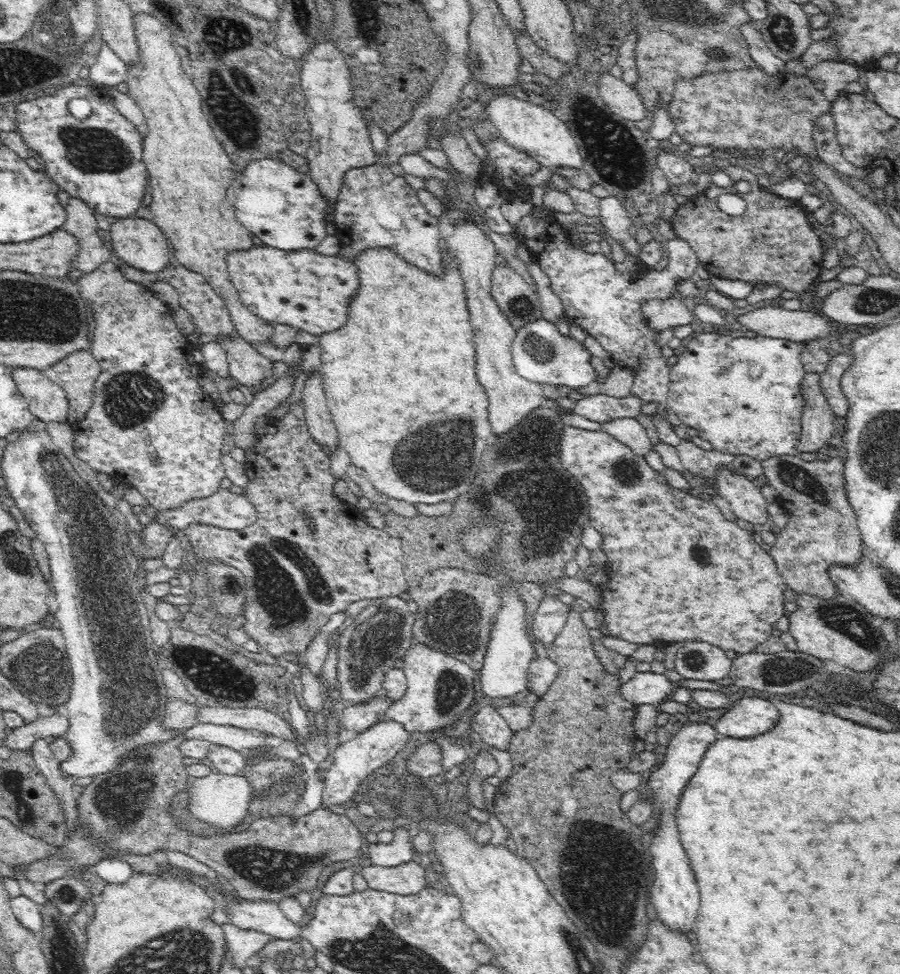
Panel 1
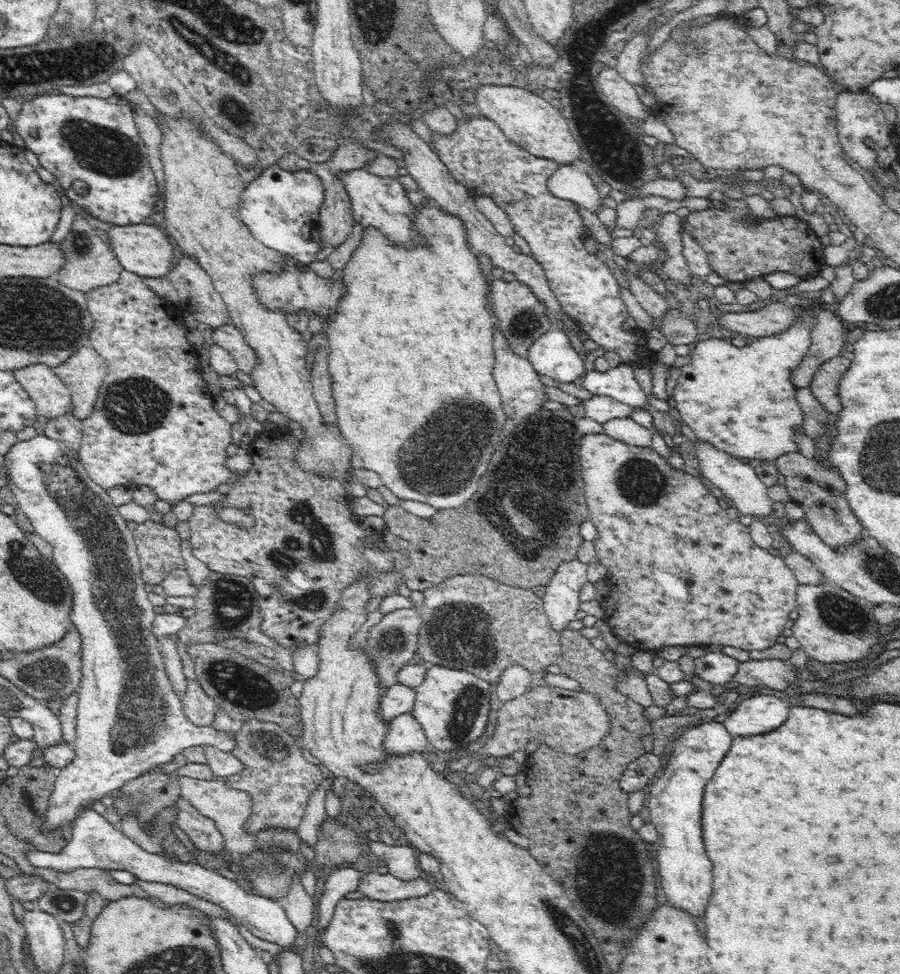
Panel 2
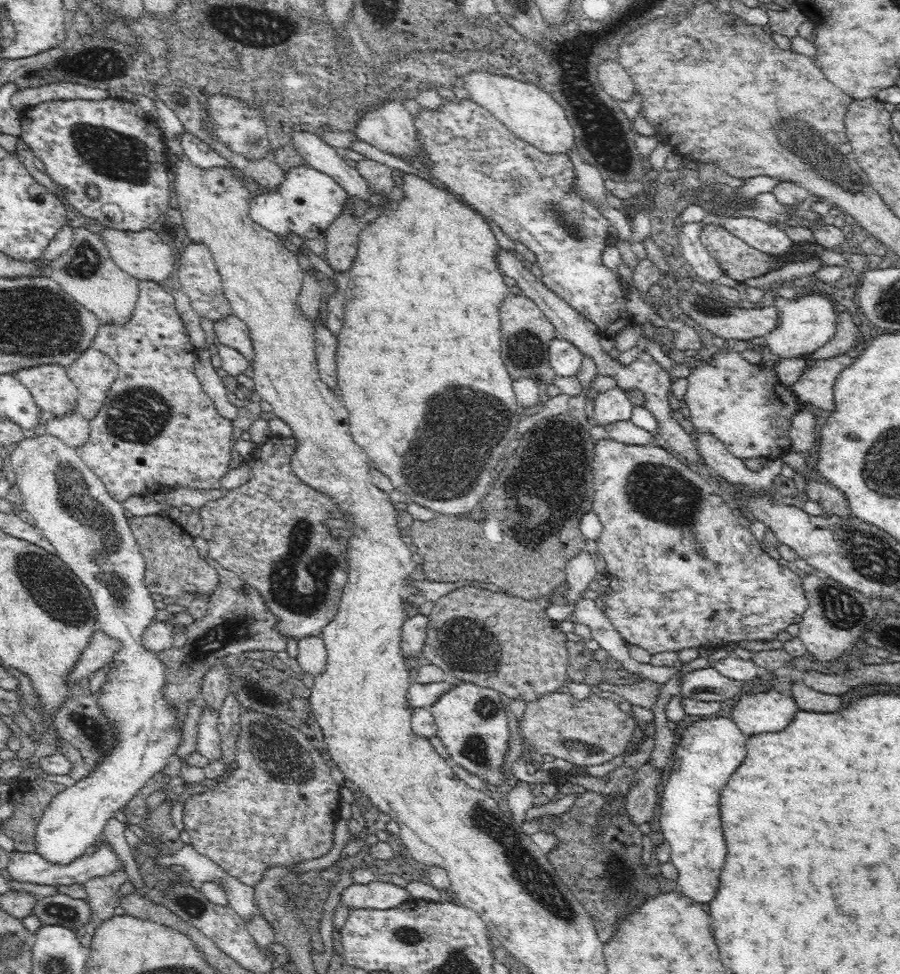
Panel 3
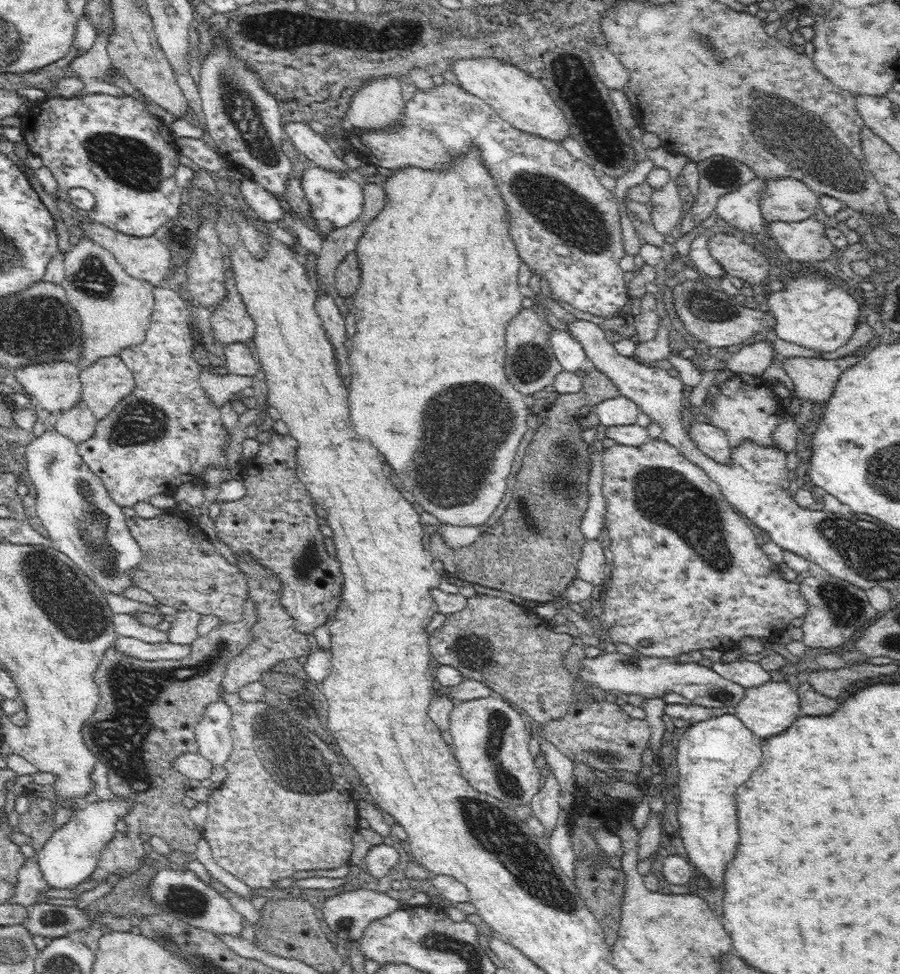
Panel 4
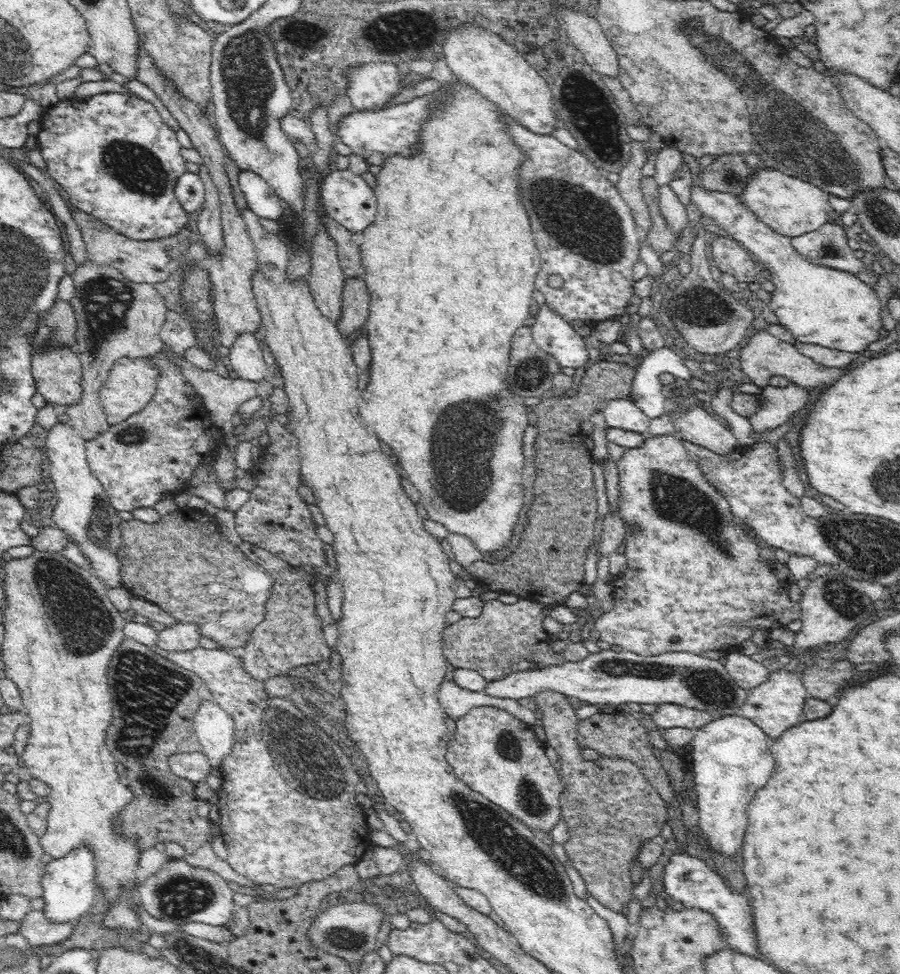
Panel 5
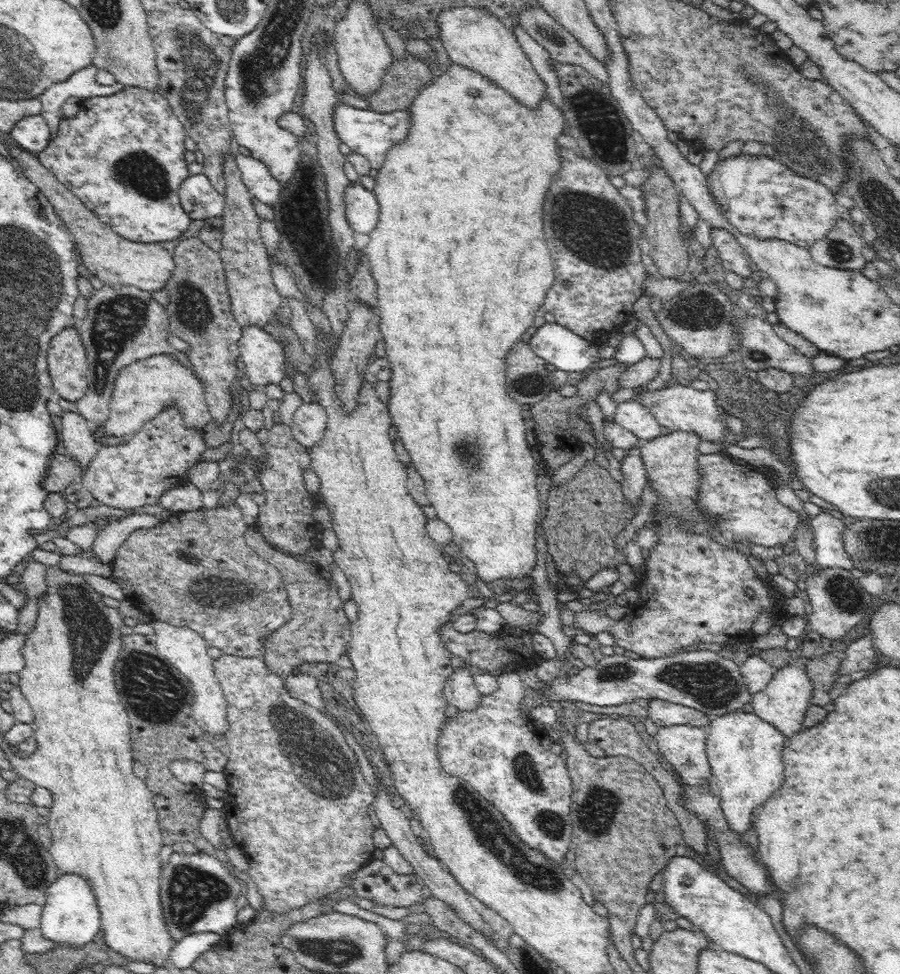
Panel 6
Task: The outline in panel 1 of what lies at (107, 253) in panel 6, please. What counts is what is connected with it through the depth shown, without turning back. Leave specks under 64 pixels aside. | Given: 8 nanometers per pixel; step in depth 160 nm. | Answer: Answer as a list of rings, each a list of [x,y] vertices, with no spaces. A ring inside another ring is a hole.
[[[118,218],[109,231],[114,256],[122,264],[152,273],[160,273],[170,264],[169,240],[152,220]]]

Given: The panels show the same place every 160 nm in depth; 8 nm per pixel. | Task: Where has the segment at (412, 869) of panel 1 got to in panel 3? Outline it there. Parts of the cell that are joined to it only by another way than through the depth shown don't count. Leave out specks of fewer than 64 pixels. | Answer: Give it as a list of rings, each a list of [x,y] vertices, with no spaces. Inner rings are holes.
[[[372,881],[371,883],[354,883],[345,888],[339,895],[341,906],[347,907],[349,912],[354,909],[370,908],[374,910],[388,910],[401,905],[412,898],[408,889],[401,888],[394,883]]]

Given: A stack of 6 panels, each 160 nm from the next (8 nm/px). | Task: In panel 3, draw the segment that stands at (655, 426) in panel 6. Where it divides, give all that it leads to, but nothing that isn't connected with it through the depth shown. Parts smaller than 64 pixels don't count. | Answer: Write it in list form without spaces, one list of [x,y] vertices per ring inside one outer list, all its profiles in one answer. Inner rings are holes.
[[[615,387],[598,393],[593,400],[594,416],[601,425],[612,424],[621,420],[629,420],[635,407],[622,389]]]

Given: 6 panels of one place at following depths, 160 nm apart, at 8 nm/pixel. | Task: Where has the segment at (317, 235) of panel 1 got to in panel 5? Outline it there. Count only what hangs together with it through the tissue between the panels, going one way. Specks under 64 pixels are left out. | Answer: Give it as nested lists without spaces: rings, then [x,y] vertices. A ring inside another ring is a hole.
[[[336,169],[323,179],[321,202],[330,218],[352,233],[362,232],[367,226],[370,226],[377,213],[377,198],[373,188],[361,176],[348,169],[343,171]],[[251,170],[238,175],[238,186],[244,192],[249,208],[262,218],[276,220],[282,214],[282,200],[264,178]]]

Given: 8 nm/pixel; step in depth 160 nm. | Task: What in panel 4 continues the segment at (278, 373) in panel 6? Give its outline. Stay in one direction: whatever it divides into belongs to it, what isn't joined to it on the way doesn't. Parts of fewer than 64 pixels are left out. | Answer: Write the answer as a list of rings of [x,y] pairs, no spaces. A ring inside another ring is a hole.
[[[234,342],[224,347],[226,364],[224,371],[237,375],[255,377],[261,370],[251,343]]]

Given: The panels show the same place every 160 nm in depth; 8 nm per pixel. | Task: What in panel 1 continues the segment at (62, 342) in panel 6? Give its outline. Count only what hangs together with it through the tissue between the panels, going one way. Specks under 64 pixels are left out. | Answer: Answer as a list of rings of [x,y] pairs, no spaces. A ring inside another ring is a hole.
[[[31,368],[13,369],[13,379],[21,395],[27,401],[27,408],[36,419],[44,422],[64,422],[69,415],[69,400],[66,393],[58,383],[50,380],[41,370]]]

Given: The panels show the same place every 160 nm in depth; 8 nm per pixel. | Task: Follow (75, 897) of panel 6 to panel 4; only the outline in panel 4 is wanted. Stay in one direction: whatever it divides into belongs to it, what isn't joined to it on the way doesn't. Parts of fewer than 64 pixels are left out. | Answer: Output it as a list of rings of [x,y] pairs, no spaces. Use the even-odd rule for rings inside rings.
[[[128,800],[116,802],[82,802],[82,808],[76,810],[74,820],[64,823],[64,828],[52,834],[52,838],[46,845],[37,852],[36,861],[48,888],[54,890],[76,890],[83,882],[90,879],[91,874],[97,869],[101,856],[100,852],[107,845],[107,842],[115,835],[116,822],[120,816],[125,816],[130,808]]]

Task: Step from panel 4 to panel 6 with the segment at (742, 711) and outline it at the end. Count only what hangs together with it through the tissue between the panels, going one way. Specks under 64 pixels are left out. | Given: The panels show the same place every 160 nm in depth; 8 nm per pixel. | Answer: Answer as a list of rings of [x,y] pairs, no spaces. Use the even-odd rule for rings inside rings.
[[[788,663],[784,668],[777,669],[768,686],[764,690],[751,695],[753,713],[769,722],[774,729],[777,729],[784,736],[790,737],[790,734],[798,733],[803,730],[802,724],[805,714],[810,709],[810,698],[812,698],[812,683],[810,677],[806,675],[803,667]]]

